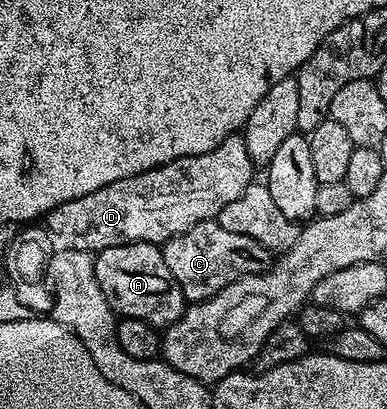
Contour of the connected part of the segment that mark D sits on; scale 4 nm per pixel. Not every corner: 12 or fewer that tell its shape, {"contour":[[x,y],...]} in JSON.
{"contour":[[245,139],[47,214],[60,250],[162,246],[252,185]]}

